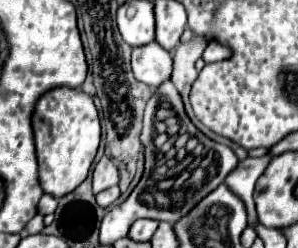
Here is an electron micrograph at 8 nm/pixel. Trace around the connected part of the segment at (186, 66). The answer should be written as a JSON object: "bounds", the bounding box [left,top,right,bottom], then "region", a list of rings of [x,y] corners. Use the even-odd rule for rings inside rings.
{"bounds":[173,36,205,124],"region":[[[193,36],[191,42],[187,44],[179,44],[177,50],[175,50],[175,64],[173,64],[173,84],[175,88],[179,90],[181,98],[183,98],[183,106],[185,106],[185,112],[189,116],[189,120],[193,124],[197,124],[197,120],[193,120],[193,112],[189,108],[189,90],[193,86],[193,82],[197,80],[197,70],[195,70],[195,60],[201,58],[203,50],[205,50],[205,40],[199,38],[199,36]]]}

